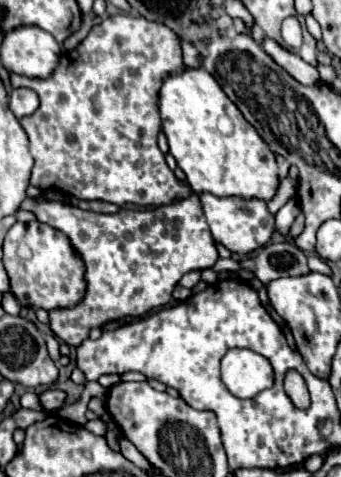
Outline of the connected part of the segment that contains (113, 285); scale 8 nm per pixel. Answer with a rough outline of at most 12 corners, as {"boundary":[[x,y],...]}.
{"boundary":[[196,193],[116,215],[24,199],[86,267],[50,311],[80,345],[92,327],[168,305],[218,259]]}

